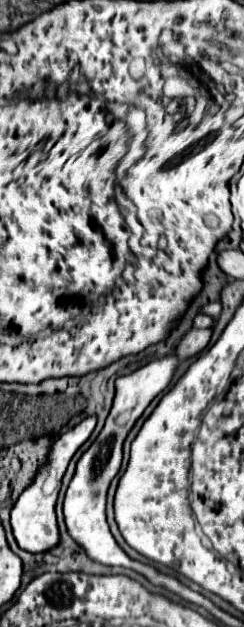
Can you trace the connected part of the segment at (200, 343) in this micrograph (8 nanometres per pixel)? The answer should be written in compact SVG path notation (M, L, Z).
M213 328L190 329L176 346L176 355L185 360L199 354L209 343Z

